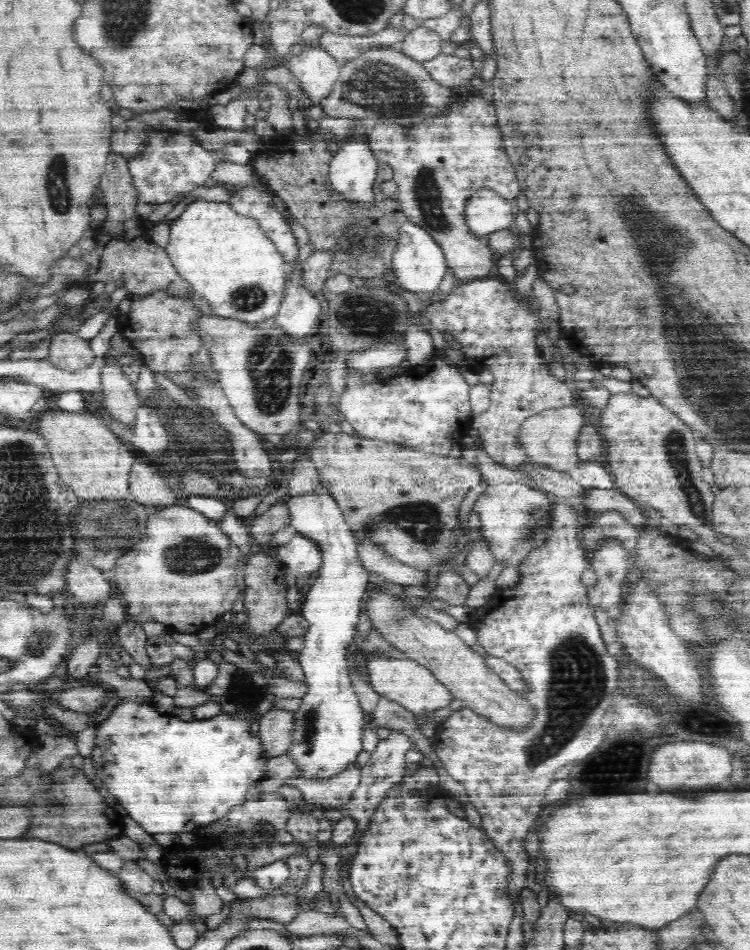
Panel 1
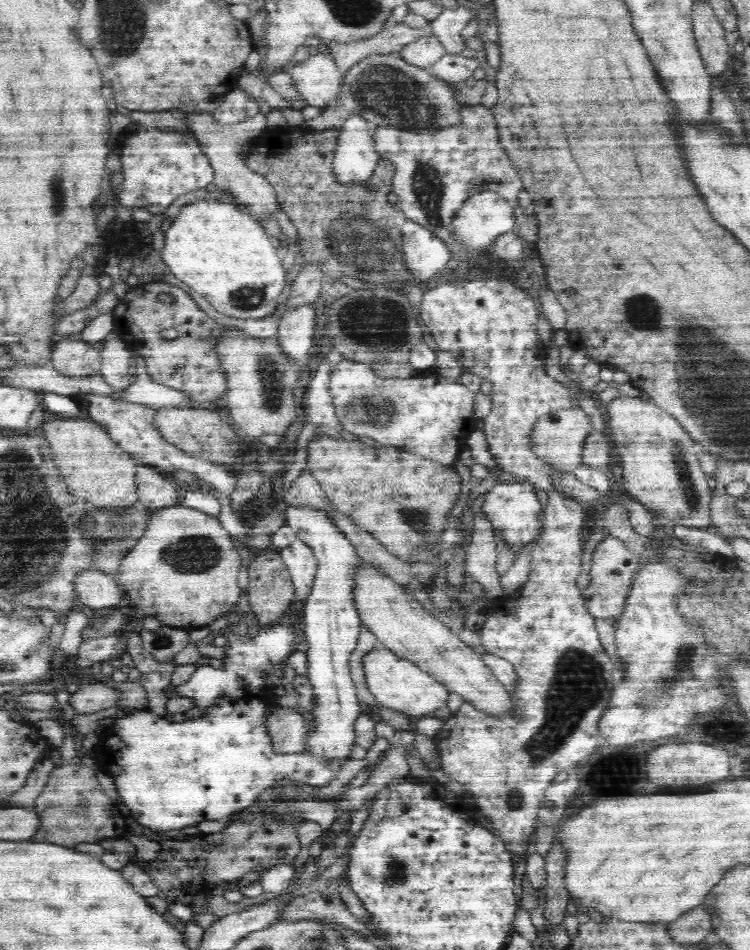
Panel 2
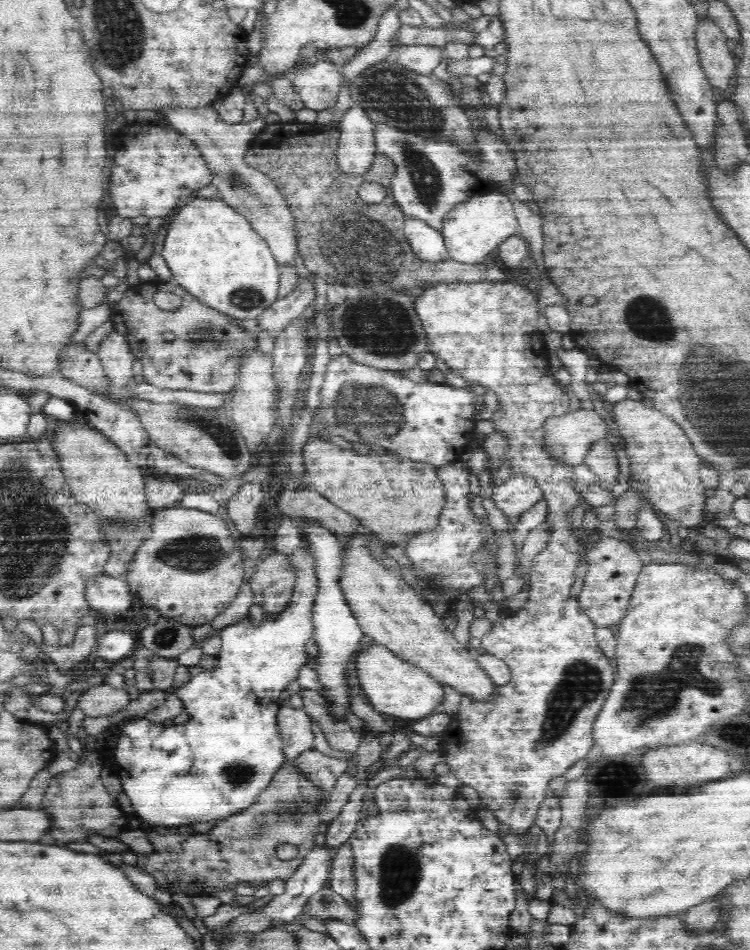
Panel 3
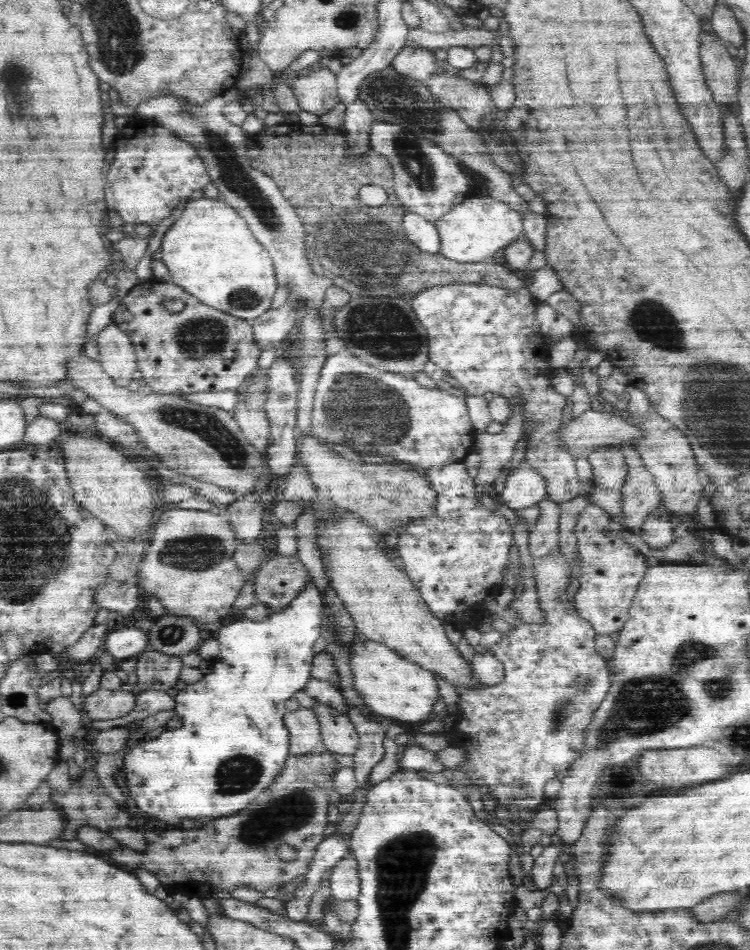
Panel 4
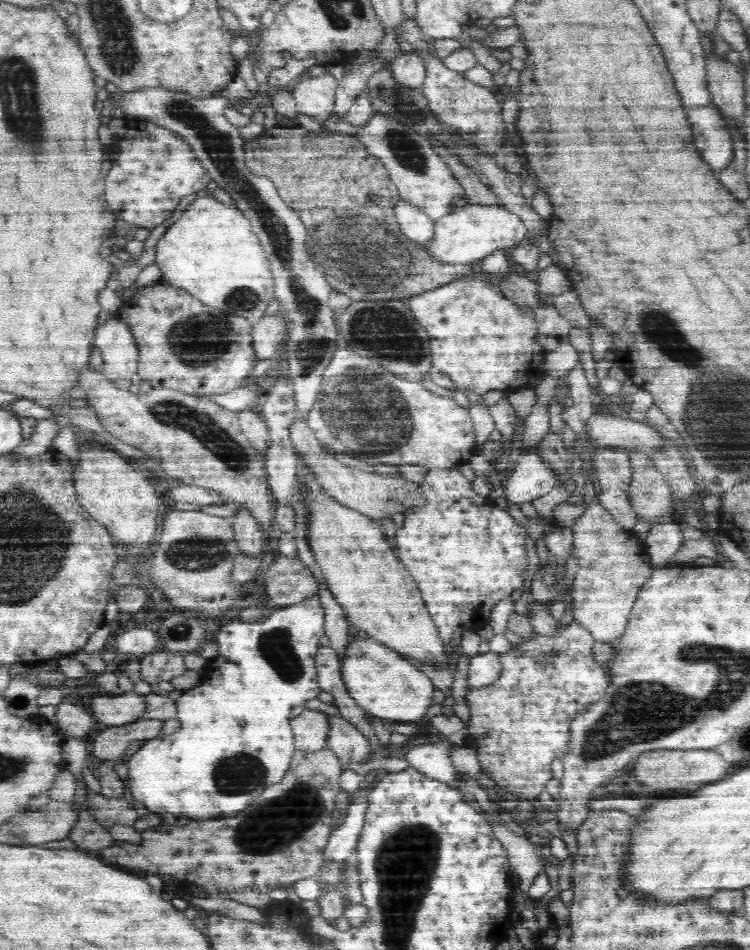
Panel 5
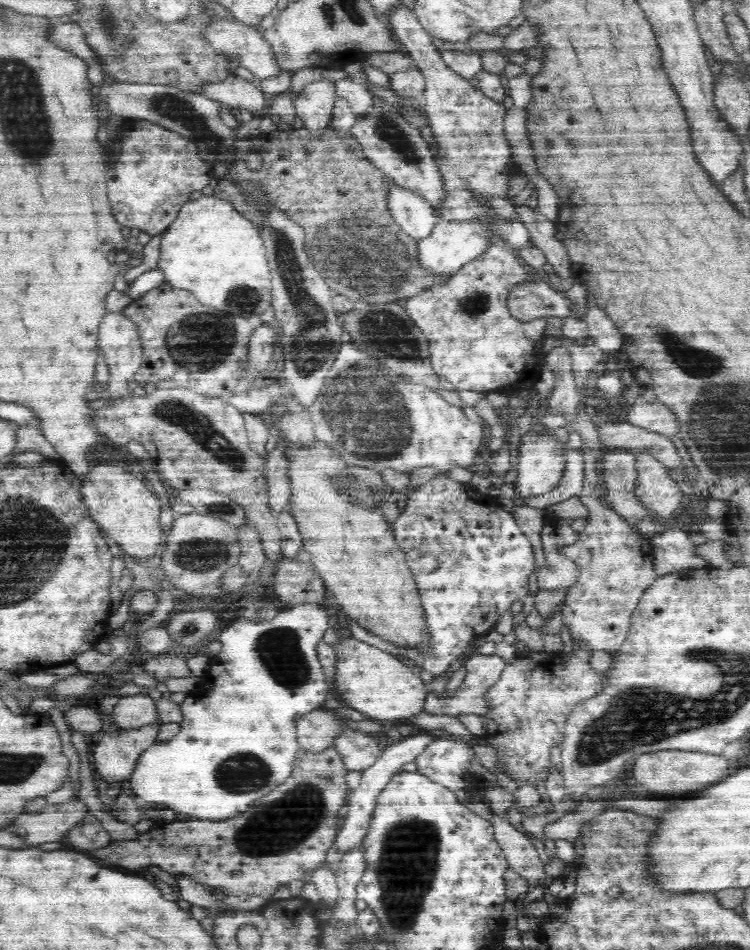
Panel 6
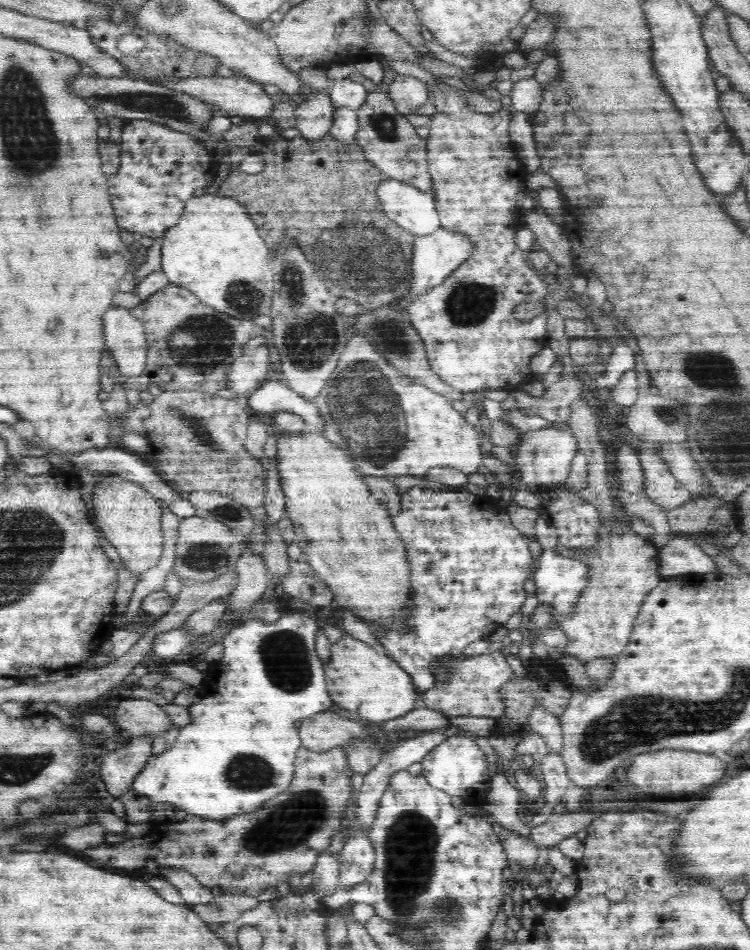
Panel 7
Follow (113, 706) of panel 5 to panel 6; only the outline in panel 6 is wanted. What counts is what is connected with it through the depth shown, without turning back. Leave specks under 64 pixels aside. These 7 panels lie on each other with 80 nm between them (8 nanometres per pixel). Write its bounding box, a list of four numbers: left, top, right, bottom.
[97,694,159,729]

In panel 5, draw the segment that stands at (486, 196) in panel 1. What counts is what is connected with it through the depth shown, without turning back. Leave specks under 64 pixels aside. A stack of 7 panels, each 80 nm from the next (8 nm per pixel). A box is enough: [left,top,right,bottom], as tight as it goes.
[428,204,528,264]

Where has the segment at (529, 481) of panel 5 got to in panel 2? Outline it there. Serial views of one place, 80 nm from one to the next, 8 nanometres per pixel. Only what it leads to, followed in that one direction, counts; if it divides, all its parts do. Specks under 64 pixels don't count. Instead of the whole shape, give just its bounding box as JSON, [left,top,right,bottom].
[479,483,544,560]

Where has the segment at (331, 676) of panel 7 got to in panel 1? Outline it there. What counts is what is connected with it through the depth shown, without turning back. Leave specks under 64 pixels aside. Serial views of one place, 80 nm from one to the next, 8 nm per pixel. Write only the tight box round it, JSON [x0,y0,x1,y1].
[367,656,455,715]

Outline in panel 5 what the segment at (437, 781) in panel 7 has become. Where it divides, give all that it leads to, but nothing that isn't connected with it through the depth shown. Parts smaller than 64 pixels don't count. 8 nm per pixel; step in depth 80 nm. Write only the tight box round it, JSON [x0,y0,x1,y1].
[402,741,456,783]

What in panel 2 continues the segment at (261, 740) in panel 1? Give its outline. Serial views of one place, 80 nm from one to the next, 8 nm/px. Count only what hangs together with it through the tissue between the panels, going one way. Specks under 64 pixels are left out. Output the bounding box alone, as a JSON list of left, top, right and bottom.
[265,706,305,755]

